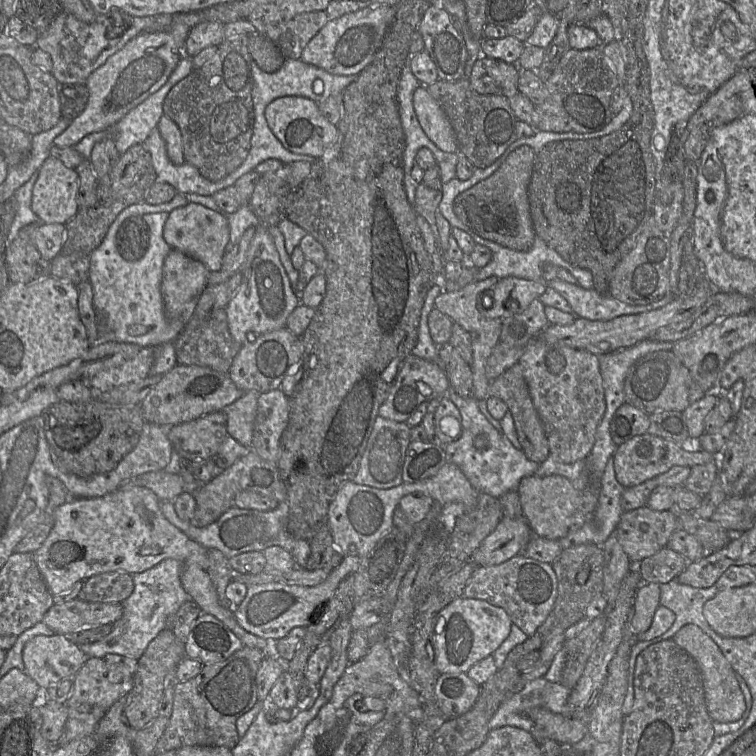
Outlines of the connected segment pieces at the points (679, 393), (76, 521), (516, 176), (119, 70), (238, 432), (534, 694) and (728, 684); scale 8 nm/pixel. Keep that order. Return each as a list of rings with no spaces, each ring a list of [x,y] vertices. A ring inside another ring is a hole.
[[[671,350],[649,353],[637,360],[625,379],[625,402],[614,413],[610,423],[610,435],[619,446],[634,436],[647,433],[649,415],[658,411],[683,412],[689,405],[700,400],[704,391],[691,377],[689,370]]]
[[[126,484],[101,497],[71,497],[55,512],[55,524],[33,557],[51,594],[69,592],[74,584],[91,576],[126,571],[130,574],[148,570],[162,560],[173,558],[183,563],[195,563],[205,571],[209,568],[208,549],[190,539],[167,520],[160,509],[161,500],[149,488]]]
[[[530,146],[515,149],[493,174],[455,198],[456,216],[485,239],[517,251],[530,250],[536,238],[528,195],[534,159],[535,152]]]
[[[169,31],[143,32],[135,36],[90,74],[85,82],[89,97],[84,110],[54,139],[53,145],[74,147],[85,136],[112,127],[130,110],[158,91],[180,59],[180,50]]]
[[[247,391],[224,409],[227,417],[228,436],[249,448],[252,448],[258,398],[258,393]]]
[[[540,677],[528,682],[521,690],[510,693],[499,705],[489,721],[490,730],[503,726],[514,726],[530,732],[535,723],[527,716],[527,711],[534,707],[544,707],[554,713],[569,716],[568,699],[572,689],[562,683],[548,681]]]
[[[695,624],[683,626],[672,637],[672,640],[687,651],[700,668],[706,708],[711,720],[725,723],[740,719],[745,711],[744,696],[736,679],[736,672],[733,670],[718,645]]]

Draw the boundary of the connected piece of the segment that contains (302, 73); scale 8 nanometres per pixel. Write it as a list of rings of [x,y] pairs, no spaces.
[[[285,59],[282,67],[274,73],[264,72],[252,60],[251,70],[253,75],[252,99],[254,98],[254,91],[257,91],[257,96],[260,98],[265,98],[262,106],[263,115],[267,105],[276,98],[299,96],[319,103],[331,95],[342,94],[344,89],[357,78],[357,75],[334,75],[319,67],[304,63],[300,59]]]

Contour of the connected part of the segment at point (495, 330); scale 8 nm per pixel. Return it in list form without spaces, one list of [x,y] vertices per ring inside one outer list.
[[[491,276],[483,280],[476,280],[457,291],[443,292],[434,300],[434,307],[447,315],[453,323],[459,324],[471,335],[472,344],[472,382],[473,397],[477,400],[486,399],[490,380],[486,375],[486,363],[494,347],[499,343],[501,321],[496,318],[487,318],[477,309],[477,300],[481,292],[491,289],[500,279]]]

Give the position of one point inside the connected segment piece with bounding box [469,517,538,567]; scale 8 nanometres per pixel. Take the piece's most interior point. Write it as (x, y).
(511, 536)

